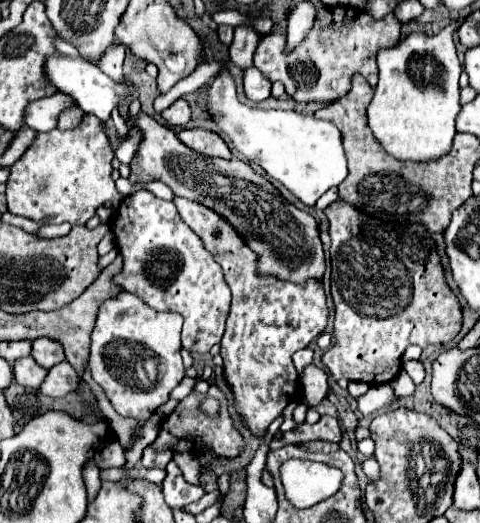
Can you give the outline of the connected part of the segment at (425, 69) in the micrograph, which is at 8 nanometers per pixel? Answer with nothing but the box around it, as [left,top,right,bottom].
[368,19,462,163]

